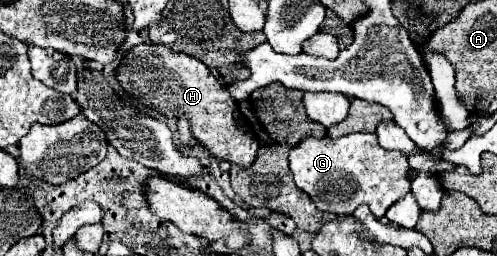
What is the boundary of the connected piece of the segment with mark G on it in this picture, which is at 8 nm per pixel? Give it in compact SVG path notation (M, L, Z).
M350 133L340 139L302 139L298 145L290 149L290 171L294 173L294 181L298 189L308 193L320 211L330 211L334 215L352 215L356 207L368 205L376 219L384 217L390 205L402 199L410 191L410 165L408 159L400 151L388 151L378 145L376 133Z

